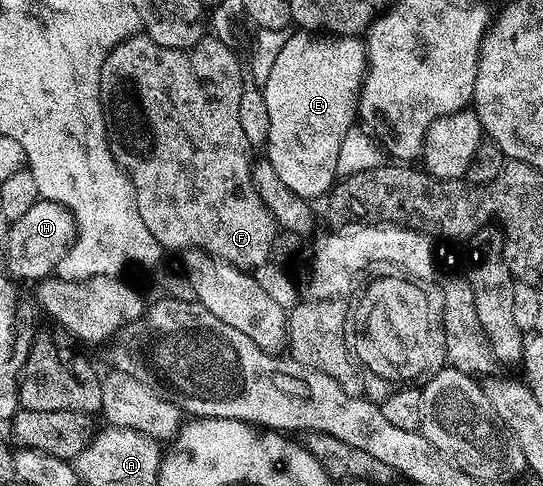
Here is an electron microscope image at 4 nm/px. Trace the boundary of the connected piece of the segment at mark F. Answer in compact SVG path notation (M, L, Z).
M144 34L135 36L126 36L121 44L114 44L111 54L107 54L107 58L103 62L103 70L101 71L101 104L105 108L105 127L109 137L109 149L113 151L113 156L117 159L117 163L129 173L133 189L137 195L137 209L139 210L139 218L143 218L143 226L147 226L147 230L151 230L151 234L155 239L161 243L162 249L169 250L169 248L181 248L180 250L188 250L191 248L200 248L211 255L216 256L218 260L225 260L231 266L242 270L256 270L259 266L270 263L271 256L269 251L273 248L273 239L276 238L277 232L279 233L278 221L273 219L273 213L270 212L269 207L263 202L263 198L257 193L257 186L253 181L253 165L255 163L254 145L247 142L247 134L243 134L243 125L239 122L239 98L243 98L243 90L246 88L246 81L241 81L241 64L237 61L235 53L229 49L230 45L224 40L217 39L216 35L206 34L202 36L198 44L192 44L189 48L168 48L167 46L159 46L151 37Z

